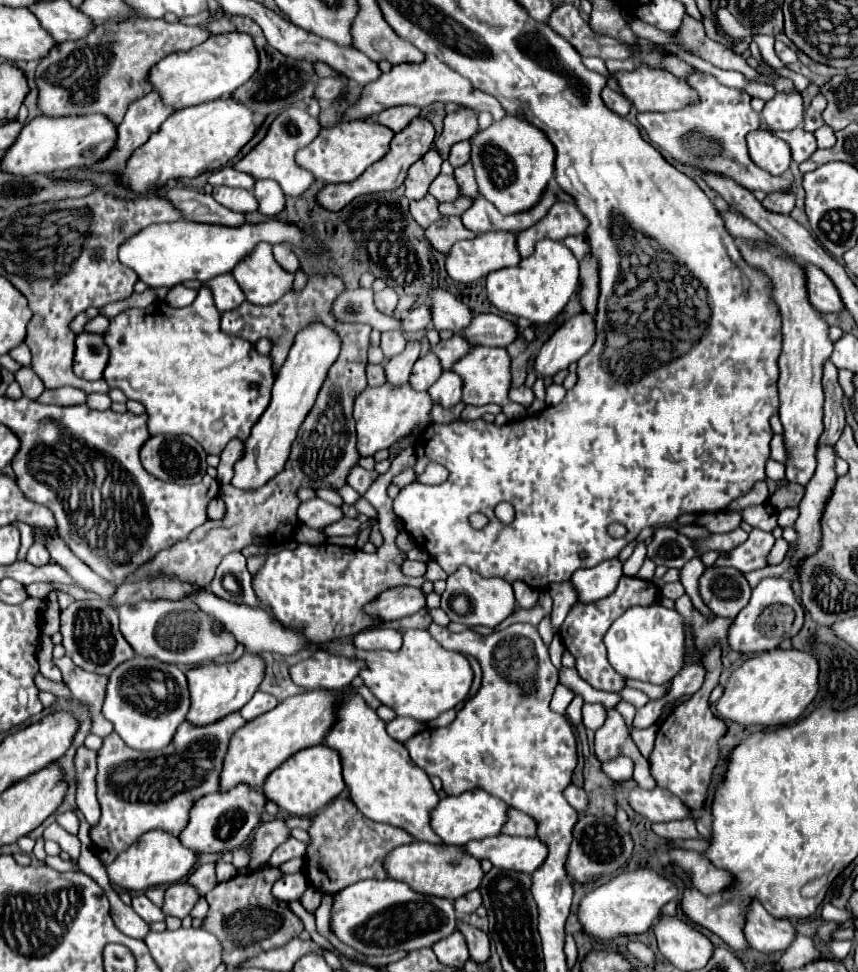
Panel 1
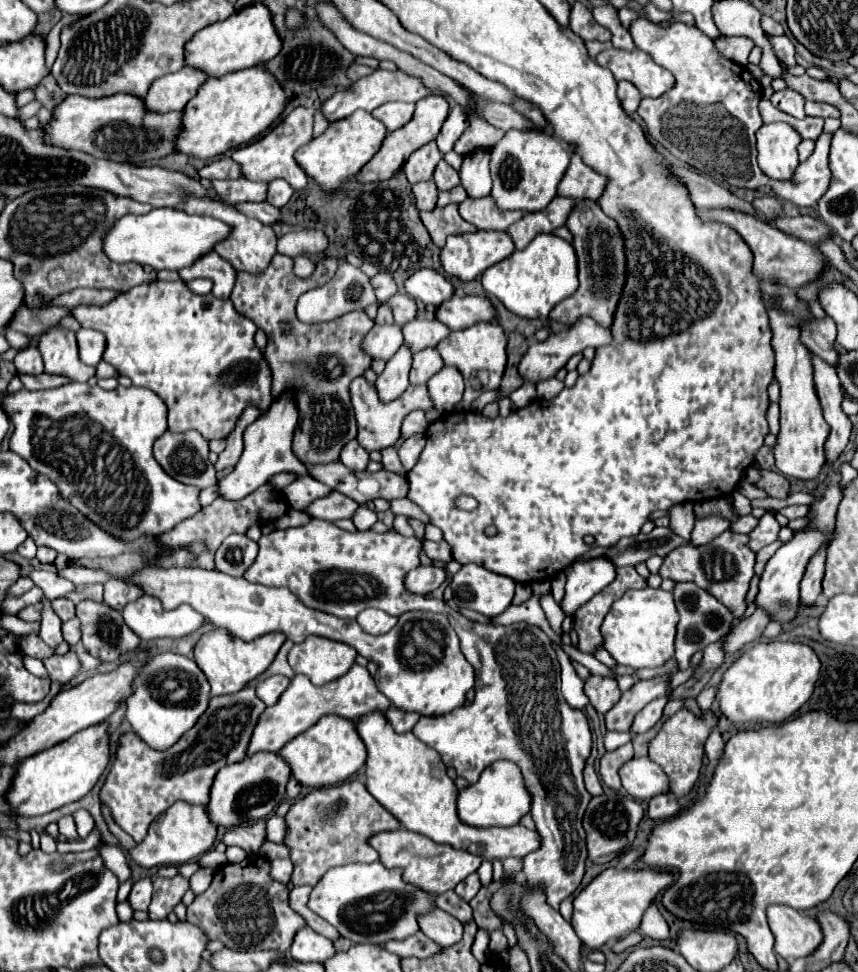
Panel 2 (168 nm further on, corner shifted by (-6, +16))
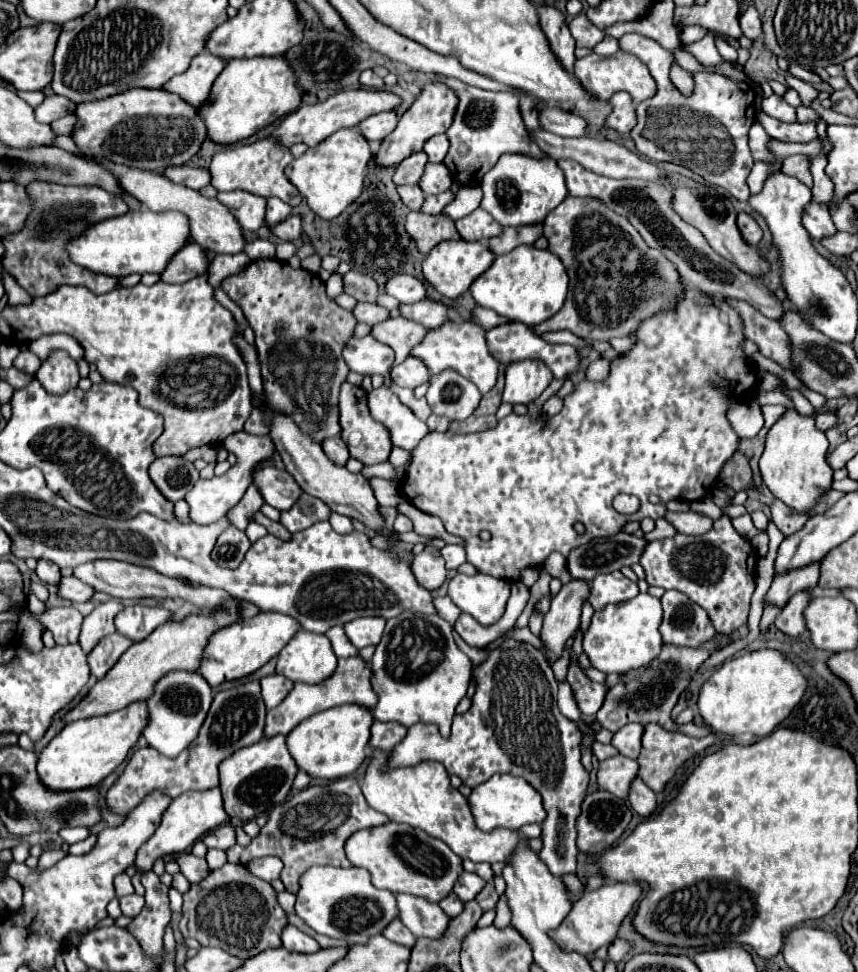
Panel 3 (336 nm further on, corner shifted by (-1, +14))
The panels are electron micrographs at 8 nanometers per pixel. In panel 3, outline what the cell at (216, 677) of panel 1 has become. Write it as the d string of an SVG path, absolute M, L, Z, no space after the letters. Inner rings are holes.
M259 612L253 618L245 618L241 622L235 622L217 634L211 636L203 662L199 668L199 674L207 678L211 686L219 686L221 682L227 680L237 680L243 676L253 674L261 666L265 666L273 656L279 654L279 650L301 630L301 624L287 616L287 614L277 614L277 612Z

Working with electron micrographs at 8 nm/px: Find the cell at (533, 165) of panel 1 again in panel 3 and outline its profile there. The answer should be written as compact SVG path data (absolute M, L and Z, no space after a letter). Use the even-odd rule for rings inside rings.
M503 154L497 166L491 172L487 172L487 178L483 178L481 188L481 208L489 212L503 228L543 224L547 214L553 208L557 208L567 196L563 172L559 170L555 160L535 160L523 154Z

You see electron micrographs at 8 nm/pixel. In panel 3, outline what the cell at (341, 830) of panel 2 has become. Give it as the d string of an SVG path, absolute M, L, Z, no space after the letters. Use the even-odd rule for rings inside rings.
M345 776L339 780L333 780L329 784L315 784L309 786L297 794L293 794L287 802L275 806L265 822L265 826L259 830L259 834L247 844L247 846L231 846L227 848L227 862L233 864L245 864L251 858L257 856L277 856L283 860L283 872L281 872L281 882L287 892L299 890L299 874L303 870L315 866L315 864L329 864L337 868L351 866L343 854L343 844L345 840L361 830L361 828L371 828L387 822L387 816L373 810L357 780L353 776Z

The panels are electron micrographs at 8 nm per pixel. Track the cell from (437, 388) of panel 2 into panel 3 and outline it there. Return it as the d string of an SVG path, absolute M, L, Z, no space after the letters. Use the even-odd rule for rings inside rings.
M445 370L431 378L425 398L433 414L449 420L467 420L479 406L481 392L473 382L461 378L453 370Z

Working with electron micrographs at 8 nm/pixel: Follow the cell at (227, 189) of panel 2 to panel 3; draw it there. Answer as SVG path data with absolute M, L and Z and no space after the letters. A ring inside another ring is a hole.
M237 190L237 192L219 192L217 200L231 210L231 214L237 218L243 230L257 232L259 228L263 228L265 222L263 198L255 198L253 194L243 194L241 190Z

